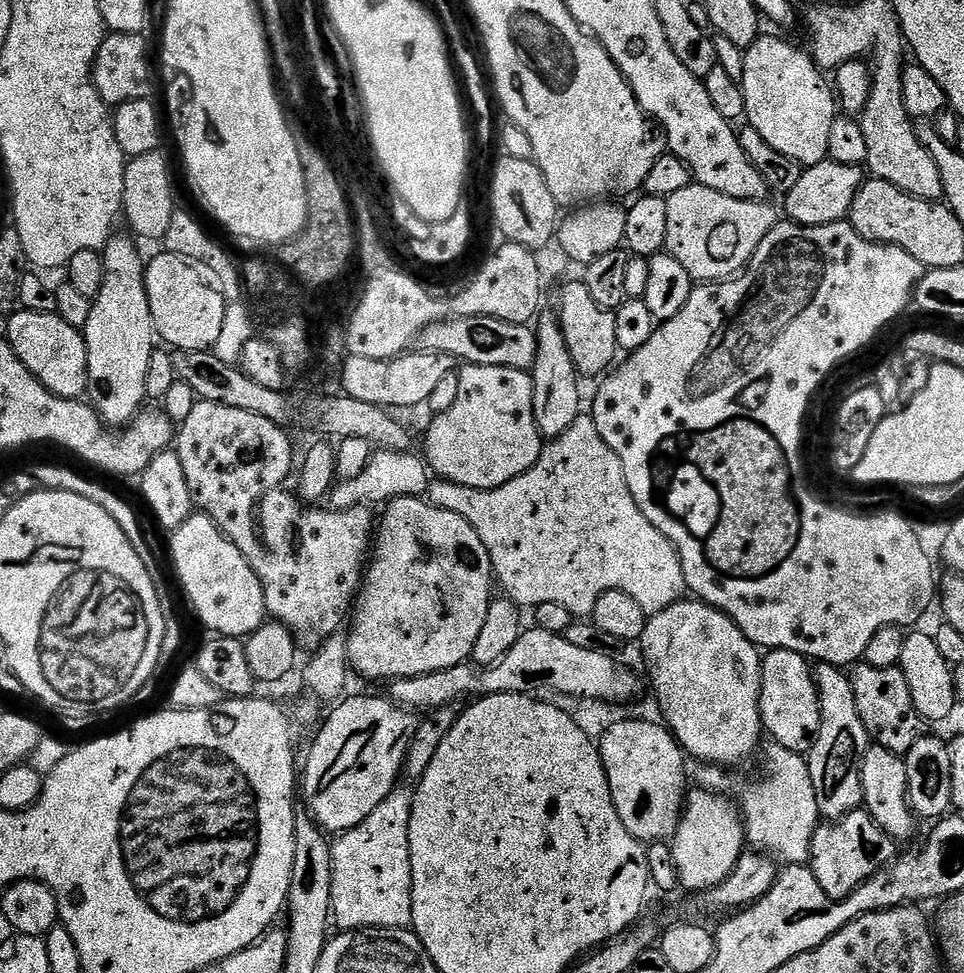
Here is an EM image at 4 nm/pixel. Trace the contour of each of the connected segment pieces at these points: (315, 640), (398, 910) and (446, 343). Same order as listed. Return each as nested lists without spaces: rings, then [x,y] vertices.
[[[200,398],[197,399],[187,418],[179,425],[178,439],[175,441],[174,451],[181,460],[183,473],[186,476],[186,485],[189,487],[189,492],[192,495],[193,505],[220,527],[221,534],[244,555],[246,562],[252,567],[256,577],[260,579],[260,584],[264,587],[264,607],[267,615],[273,621],[283,624],[292,633],[292,639],[296,641],[301,649],[311,648],[311,650],[316,650],[321,644],[326,643],[331,635],[345,627],[346,621],[353,611],[354,601],[358,595],[358,589],[361,587],[362,577],[366,572],[366,557],[370,552],[370,541],[374,536],[374,520],[372,524],[373,509],[368,506],[361,506],[349,510],[327,510],[328,512],[323,512],[320,506],[314,506],[311,507],[314,509],[307,513],[304,510],[305,505],[293,493],[292,497],[284,489],[284,483],[287,482],[288,475],[291,472],[293,475],[294,464],[292,468],[292,448],[288,445],[288,440],[284,437],[282,429],[284,428],[277,426],[266,417],[256,416],[254,413],[246,412],[244,409],[229,408],[214,401]]]
[[[392,794],[387,800],[383,800],[380,805],[373,810],[370,815],[356,828],[349,832],[339,833],[331,841],[332,851],[332,909],[331,915],[334,917],[334,924],[340,930],[404,930],[412,922],[412,867],[410,866],[410,814],[412,813],[412,801],[406,795],[397,797]]]
[[[458,318],[442,326],[433,325],[425,331],[422,341],[429,353],[441,352],[456,356],[465,365],[477,364],[480,368],[528,372],[536,357],[536,334],[531,327],[507,324],[487,318]]]

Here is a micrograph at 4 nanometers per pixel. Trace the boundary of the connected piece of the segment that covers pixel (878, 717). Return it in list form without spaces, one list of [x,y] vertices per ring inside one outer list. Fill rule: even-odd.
[[[860,662],[851,669],[850,681],[856,709],[869,737],[890,752],[908,752],[917,736],[921,735],[922,717],[916,713],[916,707],[910,698],[910,686],[906,686],[906,678],[899,666],[875,668],[866,662]]]

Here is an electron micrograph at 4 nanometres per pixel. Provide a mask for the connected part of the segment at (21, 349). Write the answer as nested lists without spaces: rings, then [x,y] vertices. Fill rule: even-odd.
[[[21,311],[11,317],[7,339],[26,370],[47,392],[62,400],[79,401],[88,391],[88,355],[83,335],[63,322],[57,323],[57,328],[47,328],[48,320],[47,315]]]

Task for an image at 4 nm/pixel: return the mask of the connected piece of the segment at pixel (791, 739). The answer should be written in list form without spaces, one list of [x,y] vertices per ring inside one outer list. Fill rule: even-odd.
[[[785,648],[771,649],[760,665],[760,722],[763,731],[767,735],[769,732],[772,740],[782,747],[803,749],[820,729],[820,696],[816,693],[813,669],[808,667],[810,664],[805,657]]]

